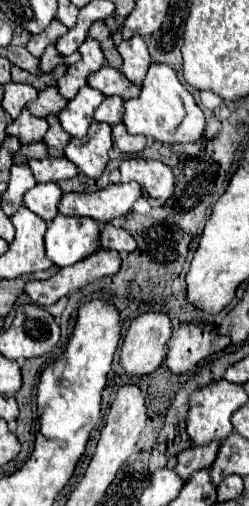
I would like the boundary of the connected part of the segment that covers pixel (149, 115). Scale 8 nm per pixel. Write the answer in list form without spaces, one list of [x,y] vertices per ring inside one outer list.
[[[152,64],[142,82],[138,98],[124,100],[124,120],[130,134],[152,136],[160,142],[198,142],[204,134],[204,112],[192,94],[180,84],[176,72],[168,64]]]

